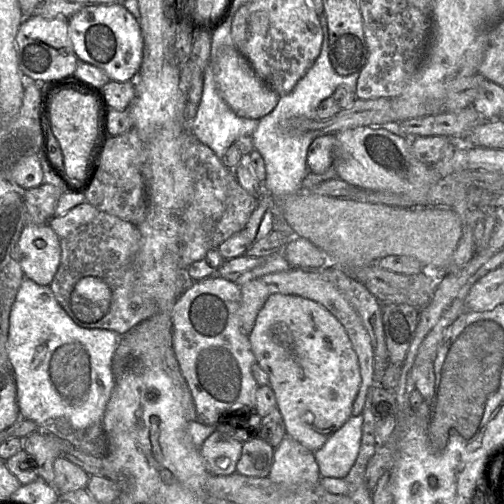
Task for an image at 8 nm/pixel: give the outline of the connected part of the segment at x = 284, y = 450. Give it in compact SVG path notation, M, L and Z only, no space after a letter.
M285 435L274 449L269 478L280 485L316 485L320 479L314 452Z

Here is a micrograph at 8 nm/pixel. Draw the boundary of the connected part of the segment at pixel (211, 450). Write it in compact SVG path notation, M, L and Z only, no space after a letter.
M216 429L205 439L200 453L210 473L226 476L236 472L242 447L243 442L227 437Z

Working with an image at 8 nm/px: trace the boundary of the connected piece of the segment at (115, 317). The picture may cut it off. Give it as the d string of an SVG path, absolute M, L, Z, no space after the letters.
M88 202L81 203L66 214L62 216L53 216L49 223L51 228L56 232L60 239L61 245L61 261L58 270L53 278L53 281L49 285L52 289L54 296L58 303L63 307L63 309L68 313L68 315L80 326L86 328L101 328L109 329L118 332L119 334L124 334L143 320L149 318L154 313L156 313L156 305L154 302L142 298L136 291L136 284L138 279L138 252L141 244L141 235L136 225L118 218L117 216L110 215L106 212L100 211Z

